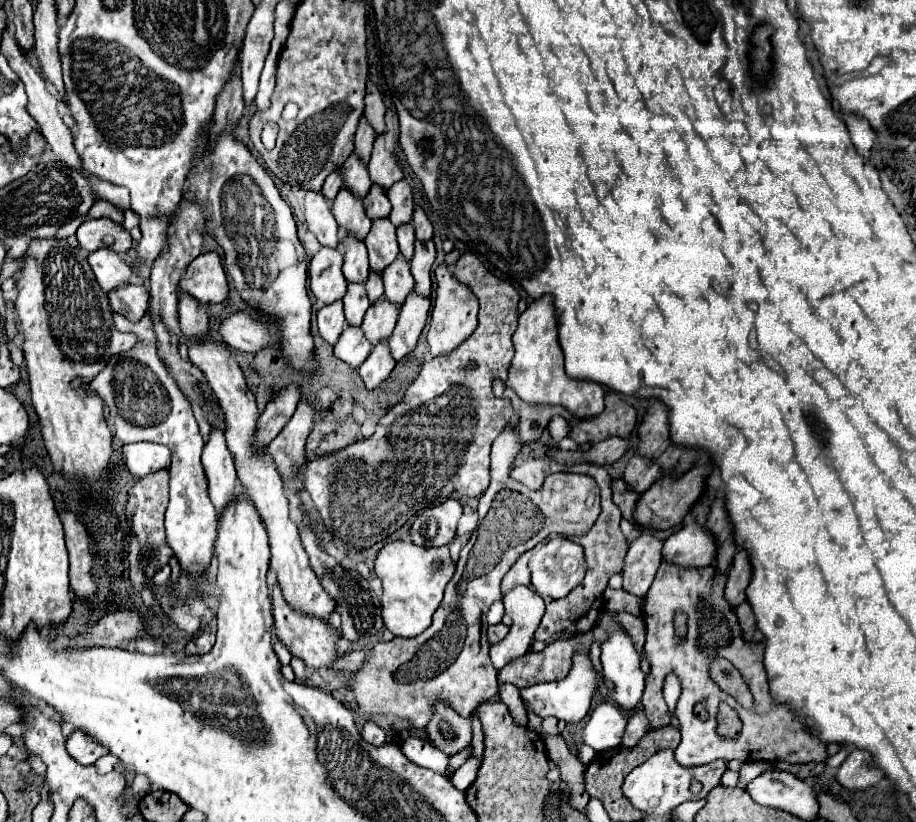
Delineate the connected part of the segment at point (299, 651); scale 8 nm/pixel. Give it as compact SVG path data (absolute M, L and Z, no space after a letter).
M277 582L273 584L273 620L275 620L277 638L287 646L287 650L293 656L301 658L307 668L313 668L313 670L333 668L333 664L339 658L337 642L341 638L341 630L335 630L331 624L327 624L325 620L321 620L317 616L303 614L301 610L295 610L293 606L289 606L287 600L283 598L281 586Z

